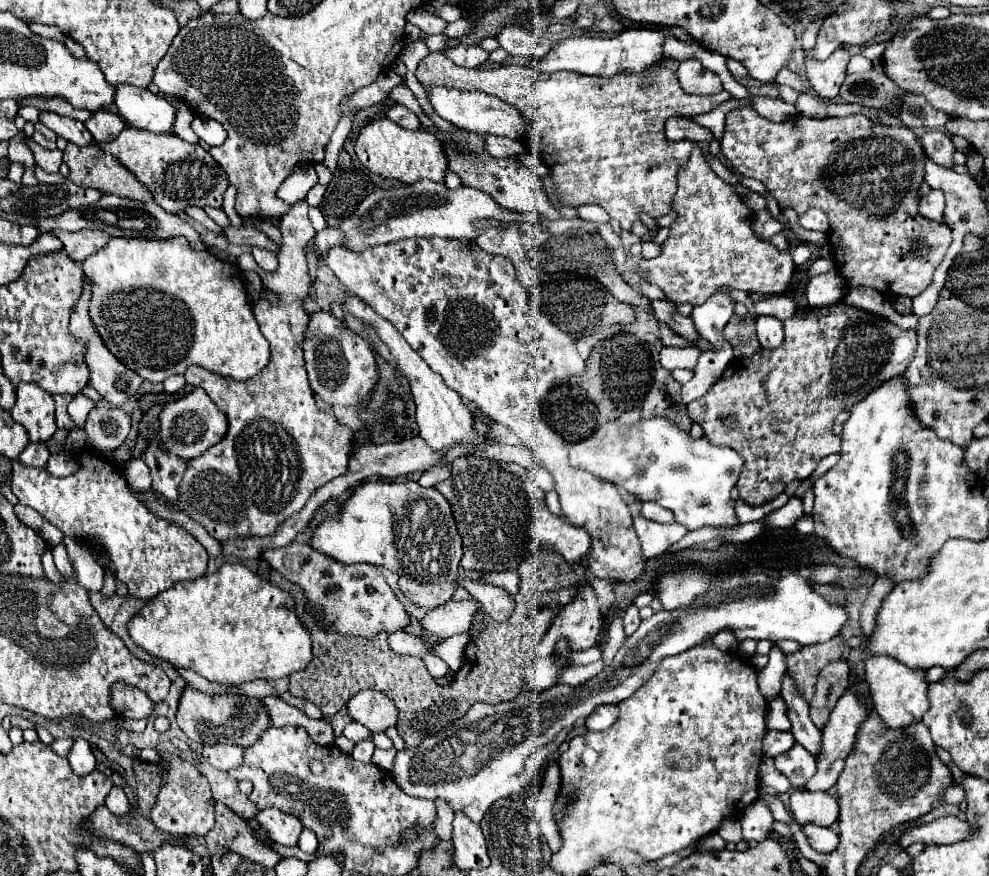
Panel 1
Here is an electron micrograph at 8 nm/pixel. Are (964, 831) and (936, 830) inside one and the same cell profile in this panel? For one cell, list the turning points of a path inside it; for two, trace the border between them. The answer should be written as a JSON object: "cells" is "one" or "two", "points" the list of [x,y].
{"cells":"one","points":[[951,826]]}

